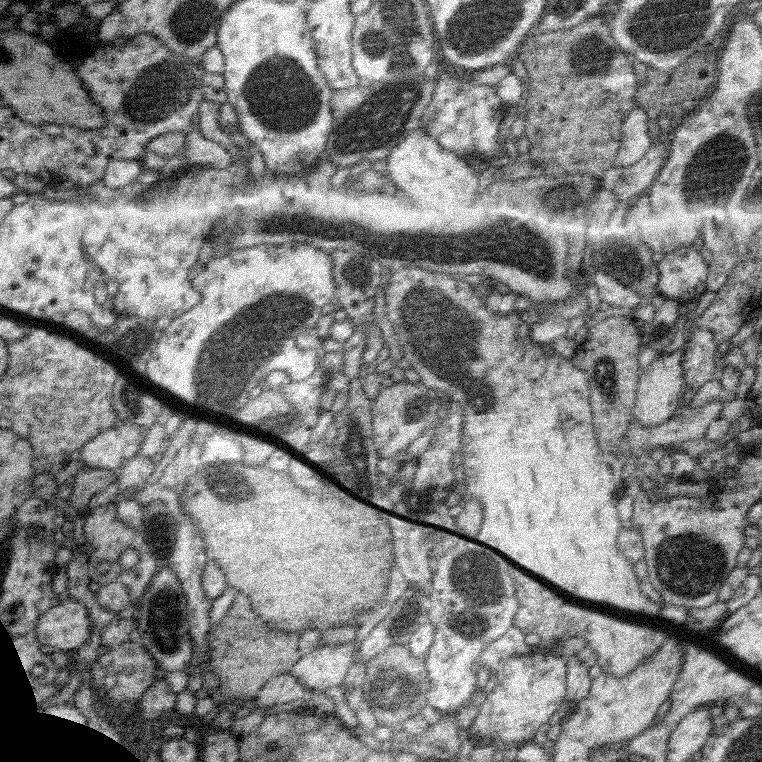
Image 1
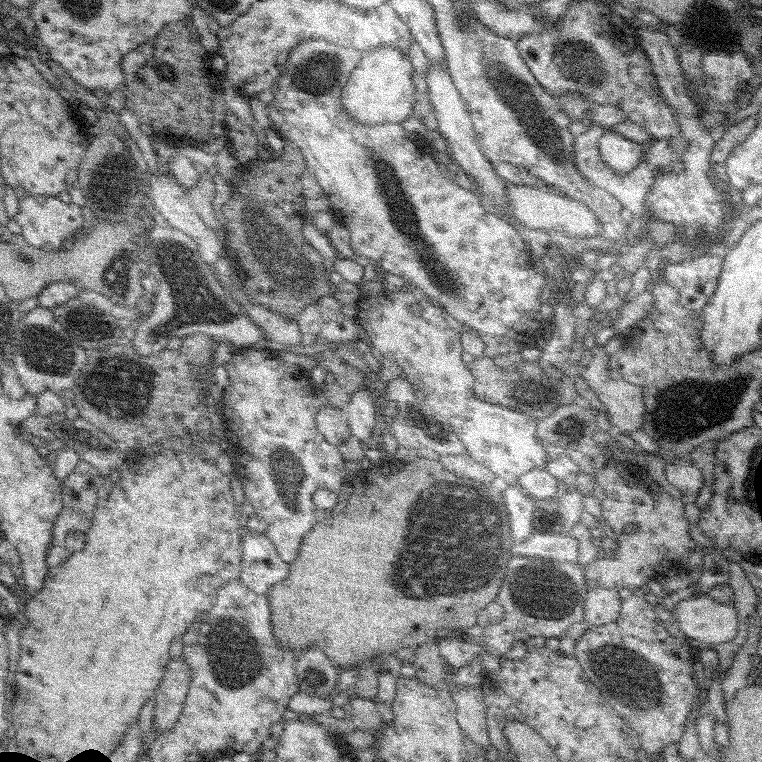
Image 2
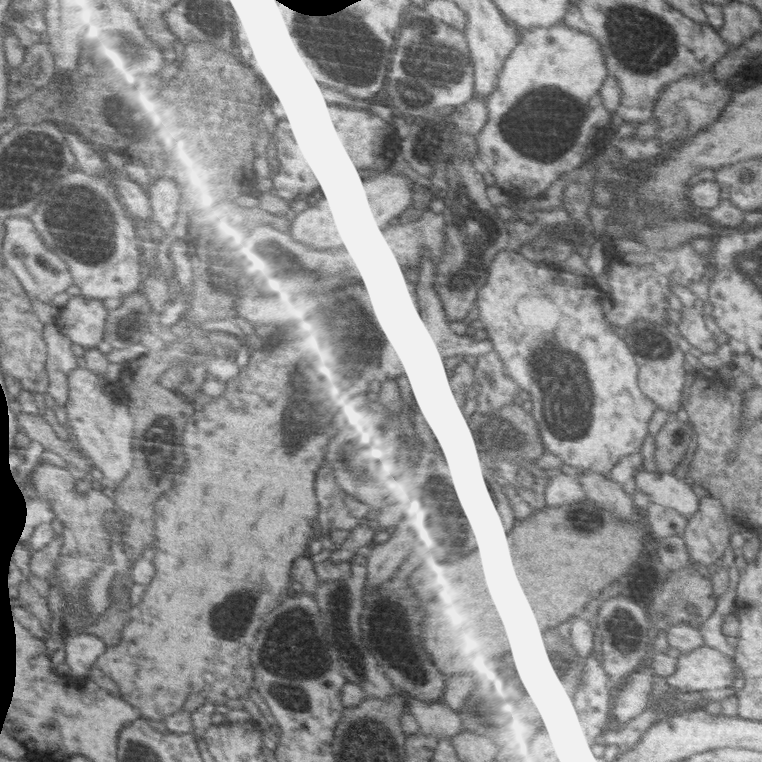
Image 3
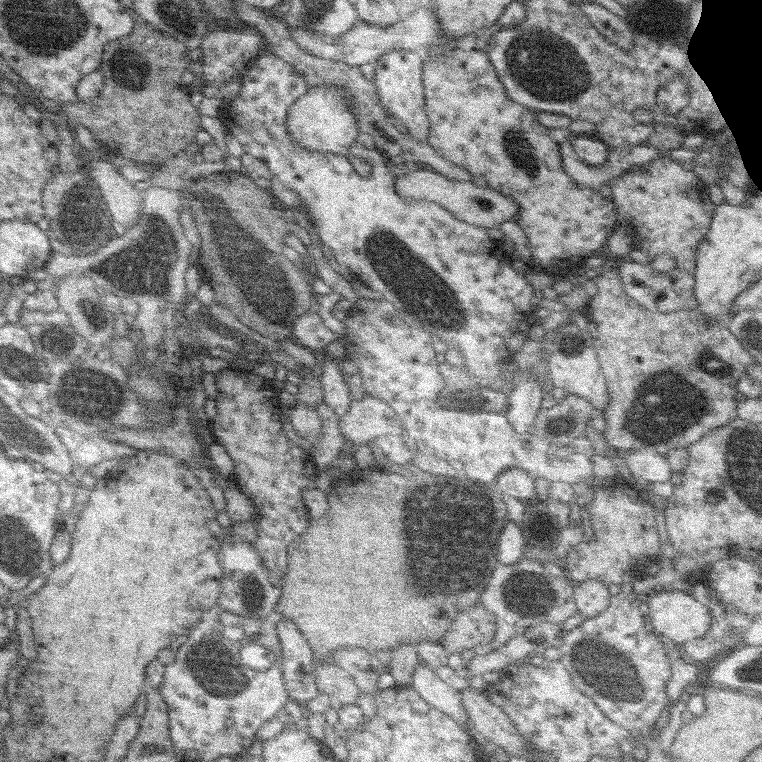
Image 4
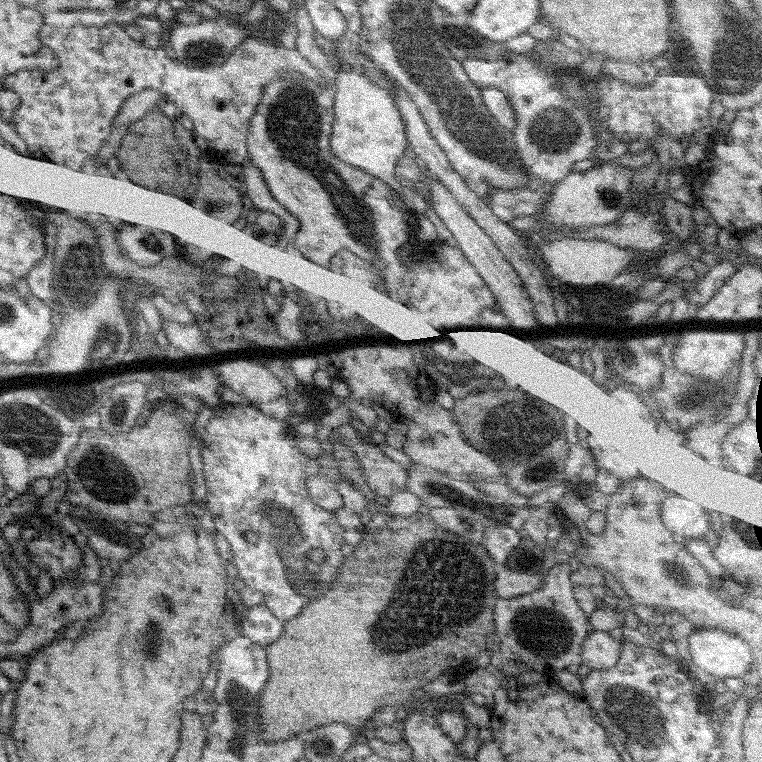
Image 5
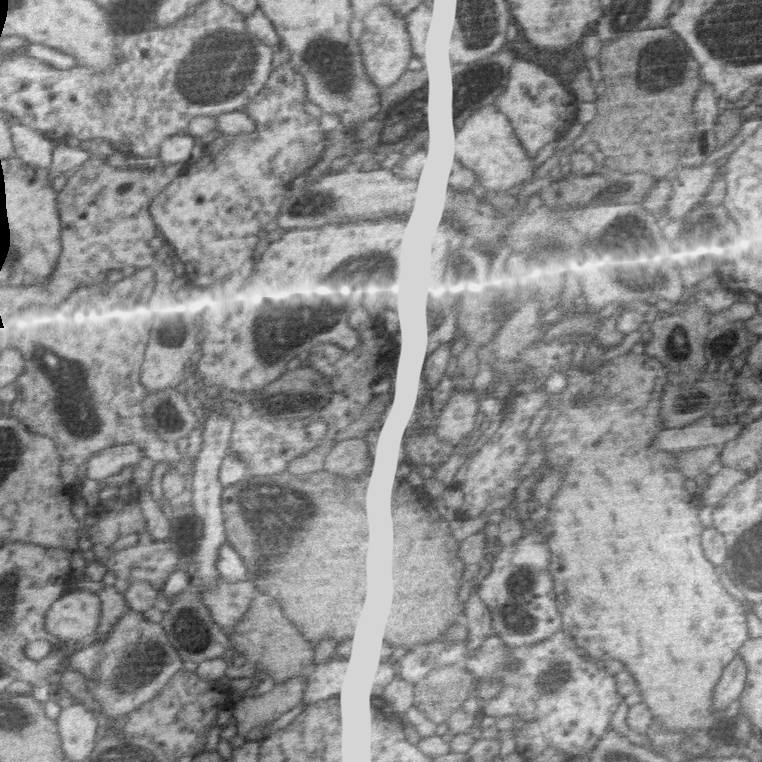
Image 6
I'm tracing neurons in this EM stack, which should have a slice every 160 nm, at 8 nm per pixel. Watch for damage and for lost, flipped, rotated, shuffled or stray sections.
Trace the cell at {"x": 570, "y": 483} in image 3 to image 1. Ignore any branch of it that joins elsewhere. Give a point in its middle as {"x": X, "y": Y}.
{"x": 217, "y": 447}

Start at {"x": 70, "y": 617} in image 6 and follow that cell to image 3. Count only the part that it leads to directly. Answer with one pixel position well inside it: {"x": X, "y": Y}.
{"x": 706, "y": 668}

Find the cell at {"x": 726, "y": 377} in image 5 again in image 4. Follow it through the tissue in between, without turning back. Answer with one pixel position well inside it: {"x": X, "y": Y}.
{"x": 745, "y": 243}

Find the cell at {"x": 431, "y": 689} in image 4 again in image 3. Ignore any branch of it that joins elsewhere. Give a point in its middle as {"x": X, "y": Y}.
{"x": 435, "y": 718}

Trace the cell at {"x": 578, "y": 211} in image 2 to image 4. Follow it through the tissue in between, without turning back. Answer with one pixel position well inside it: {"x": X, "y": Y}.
{"x": 478, "y": 206}

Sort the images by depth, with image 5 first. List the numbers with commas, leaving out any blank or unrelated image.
5, 2, 4, 6, 1, 3

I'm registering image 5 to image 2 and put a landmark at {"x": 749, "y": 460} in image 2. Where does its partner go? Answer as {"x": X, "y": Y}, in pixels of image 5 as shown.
{"x": 753, "y": 451}

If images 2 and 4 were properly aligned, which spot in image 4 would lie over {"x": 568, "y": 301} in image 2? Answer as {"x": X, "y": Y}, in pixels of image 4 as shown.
{"x": 540, "y": 303}

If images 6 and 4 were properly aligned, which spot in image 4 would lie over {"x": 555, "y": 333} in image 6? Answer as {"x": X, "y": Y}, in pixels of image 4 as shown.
{"x": 216, "y": 323}

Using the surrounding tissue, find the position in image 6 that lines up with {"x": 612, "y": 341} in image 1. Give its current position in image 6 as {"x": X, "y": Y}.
{"x": 686, "y": 336}

